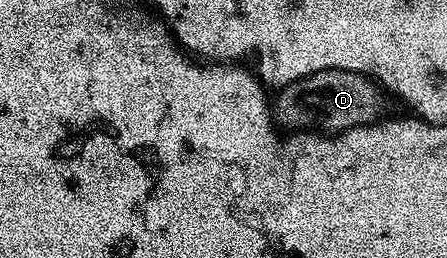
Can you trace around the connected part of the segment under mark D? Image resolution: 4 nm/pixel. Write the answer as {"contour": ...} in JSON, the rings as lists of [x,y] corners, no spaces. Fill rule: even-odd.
{"contour":[[[337,69],[318,71],[314,75],[283,86],[277,92],[280,94],[277,95],[276,101],[274,97],[274,121],[277,126],[290,124],[296,105],[301,105],[306,112],[312,113],[314,120],[320,121],[321,127],[324,128],[321,130],[328,135],[368,127],[381,116],[379,92],[381,93],[381,90],[361,74]]]}

